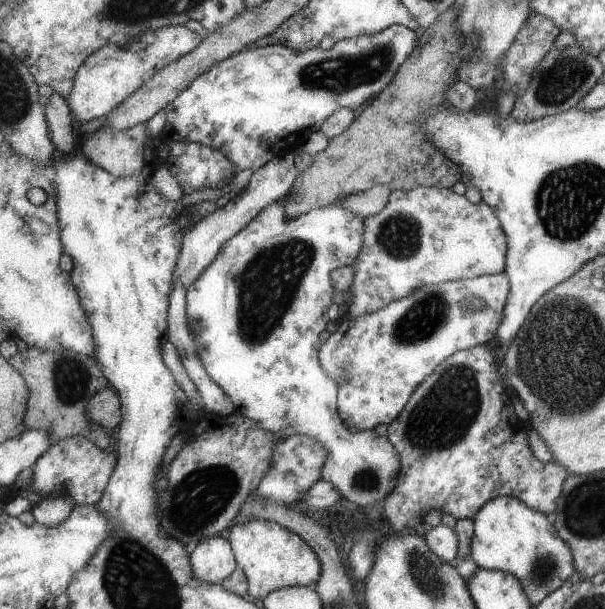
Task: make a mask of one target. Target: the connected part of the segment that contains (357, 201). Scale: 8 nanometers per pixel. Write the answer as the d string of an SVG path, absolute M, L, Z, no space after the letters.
M378 184L369 190L354 194L350 198L344 198L338 204L356 212L359 216L368 219L370 216L379 214L390 202L394 190L389 185Z

